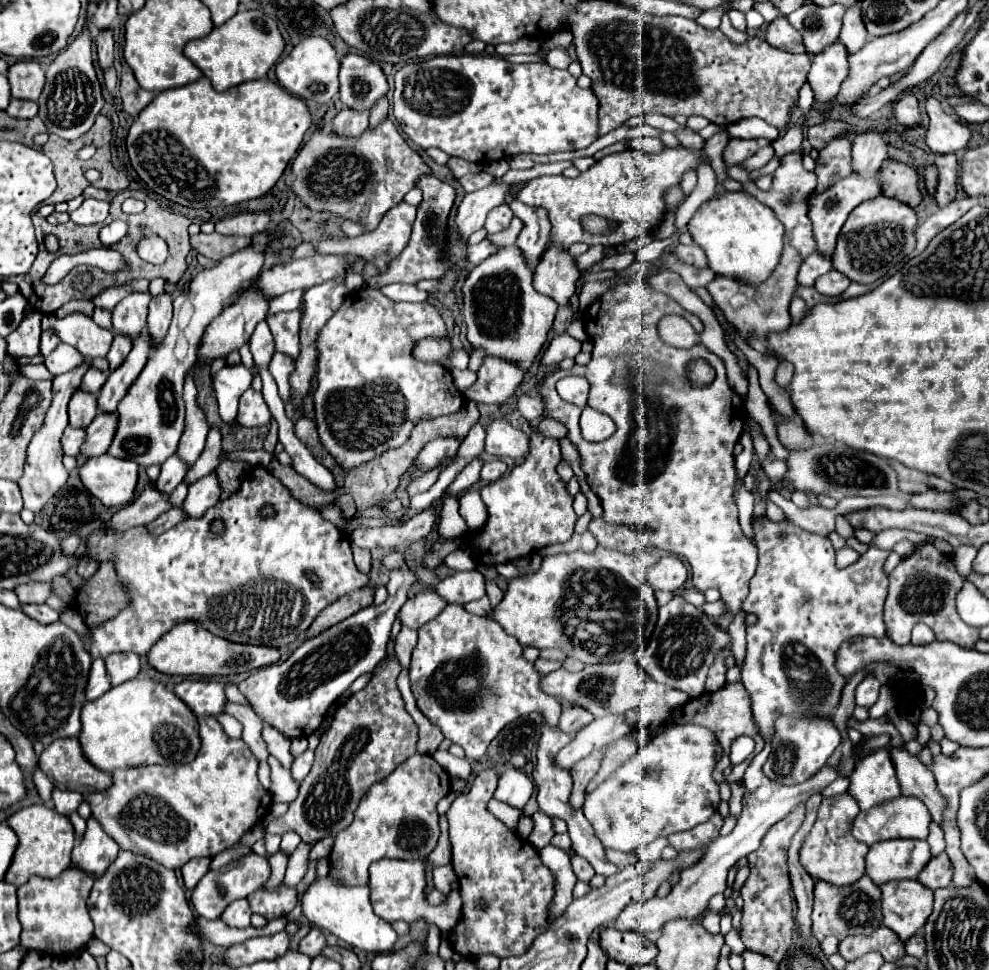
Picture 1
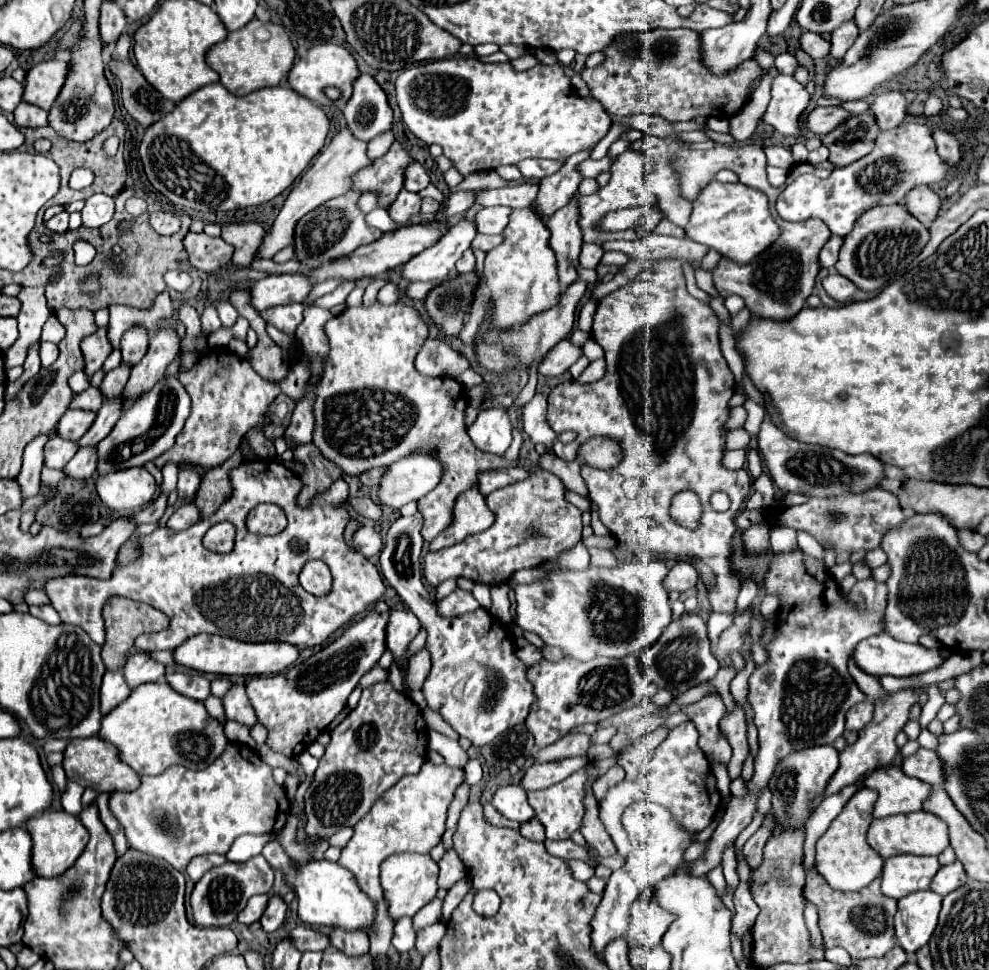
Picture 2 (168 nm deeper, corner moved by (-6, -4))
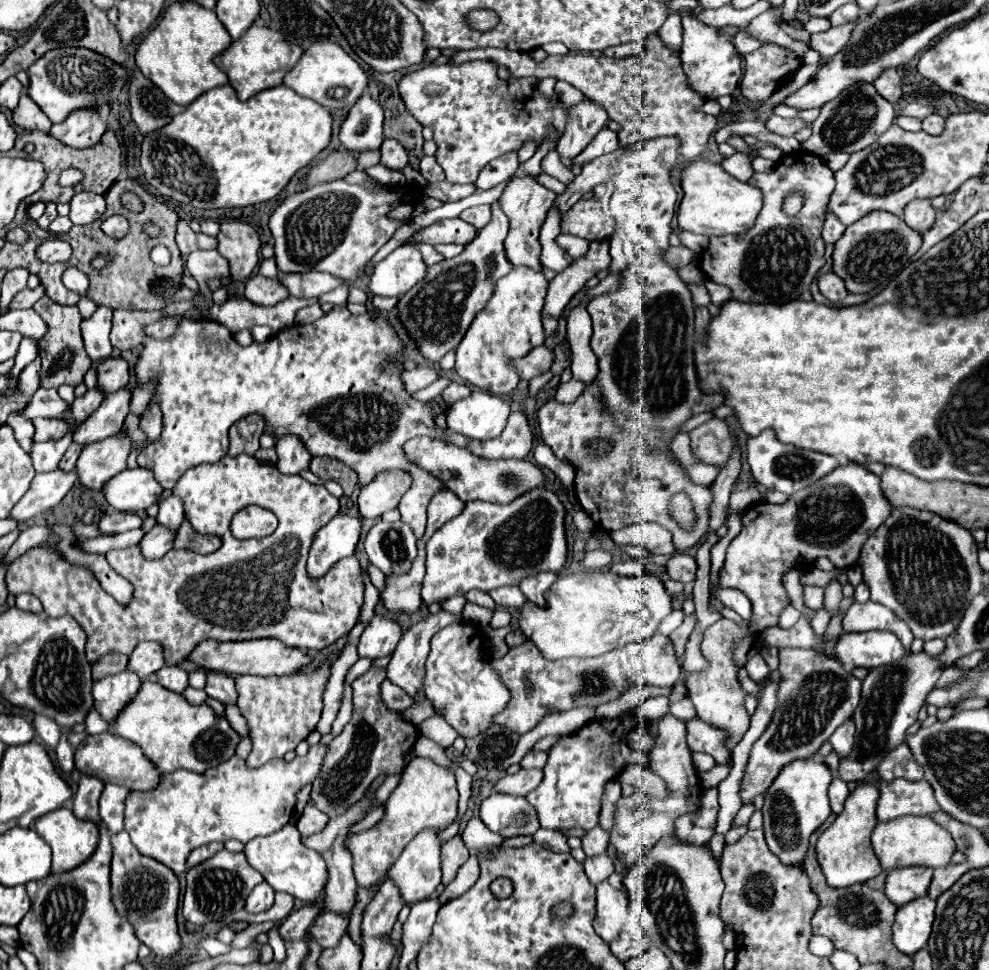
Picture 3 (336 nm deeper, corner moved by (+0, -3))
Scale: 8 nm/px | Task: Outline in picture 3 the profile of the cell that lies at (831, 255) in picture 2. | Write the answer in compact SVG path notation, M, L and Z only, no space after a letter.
M826 210L826 220L824 220L824 228L822 228L824 242L834 244L844 234L844 230L846 230L846 226L830 210Z

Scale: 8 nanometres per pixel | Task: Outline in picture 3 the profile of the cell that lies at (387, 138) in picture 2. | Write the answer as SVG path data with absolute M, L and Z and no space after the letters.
M374 150L374 152L362 152L362 154L358 156L358 166L356 166L356 170L358 170L358 172L364 172L364 170L376 166L378 162L380 162L380 152L378 152L378 150Z

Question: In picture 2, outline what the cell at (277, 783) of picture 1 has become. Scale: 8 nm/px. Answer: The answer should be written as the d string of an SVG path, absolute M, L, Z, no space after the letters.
M370 611L304 663L292 665L278 675L252 677L246 683L248 699L256 711L256 717L268 729L266 743L274 751L284 753L286 757L296 757L306 751L308 745L314 743L318 735L334 721L334 717L346 707L346 699L358 685L360 677L368 673L384 655L388 619L390 611Z

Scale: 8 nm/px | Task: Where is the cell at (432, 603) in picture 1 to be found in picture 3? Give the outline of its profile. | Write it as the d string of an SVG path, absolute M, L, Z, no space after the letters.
M374 616L358 640L358 656L372 660L390 656L400 638L402 630L396 622L384 616Z

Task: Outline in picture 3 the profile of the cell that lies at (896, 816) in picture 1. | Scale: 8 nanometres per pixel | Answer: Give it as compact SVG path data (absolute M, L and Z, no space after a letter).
M904 816L894 822L878 822L872 832L872 846L886 872L904 866L944 868L956 852L954 838L942 826L932 822L930 816Z

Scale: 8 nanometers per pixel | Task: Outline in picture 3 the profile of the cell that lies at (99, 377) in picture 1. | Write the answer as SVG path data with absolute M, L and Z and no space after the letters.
M40 388L30 404L24 408L24 416L28 420L34 420L38 416L60 416L62 412L68 412L68 404L58 396L56 390L46 390L46 388Z

